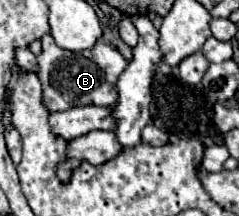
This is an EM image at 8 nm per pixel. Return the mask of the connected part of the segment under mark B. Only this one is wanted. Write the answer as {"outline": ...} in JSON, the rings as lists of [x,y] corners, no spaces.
{"outline":[[[50,35],[42,37],[42,51],[36,57],[38,61],[38,79],[42,83],[42,101],[48,111],[64,111],[72,105],[112,105],[116,101],[116,79],[126,69],[128,61],[102,39],[96,41],[92,49],[86,51],[66,51],[60,49]]]}

